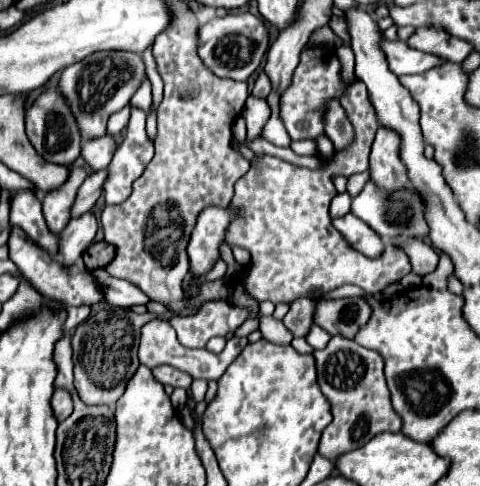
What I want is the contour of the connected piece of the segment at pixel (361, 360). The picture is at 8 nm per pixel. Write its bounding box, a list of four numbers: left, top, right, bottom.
[314,336,402,464]

